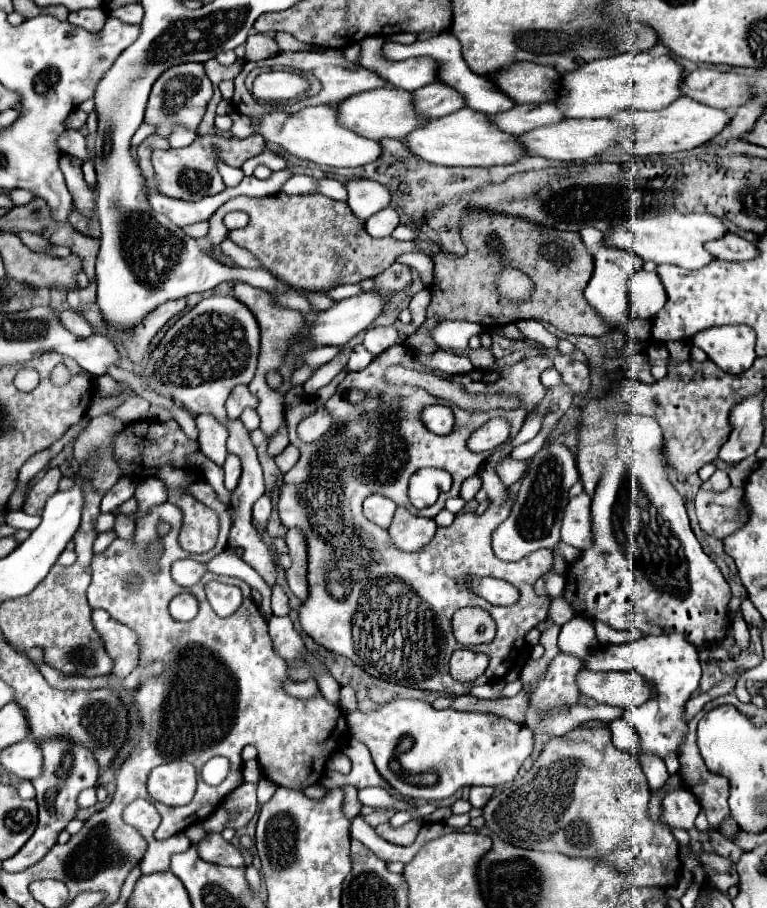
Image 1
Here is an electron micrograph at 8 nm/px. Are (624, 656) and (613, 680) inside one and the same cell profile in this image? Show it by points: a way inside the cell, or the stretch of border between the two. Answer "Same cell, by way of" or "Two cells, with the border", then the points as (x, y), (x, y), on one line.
Two cells, with the border (585, 667), (592, 671), (635, 671), (651, 684), (652, 696), (648, 699), (648, 702), (644, 703), (641, 707), (636, 707), (627, 712)

